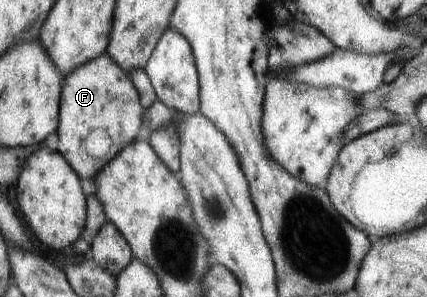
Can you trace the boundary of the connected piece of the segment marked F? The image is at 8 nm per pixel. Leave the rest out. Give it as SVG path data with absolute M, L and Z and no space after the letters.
M107 52L75 68L64 78L62 86L57 148L88 187L111 158L138 139L144 110L130 74Z

